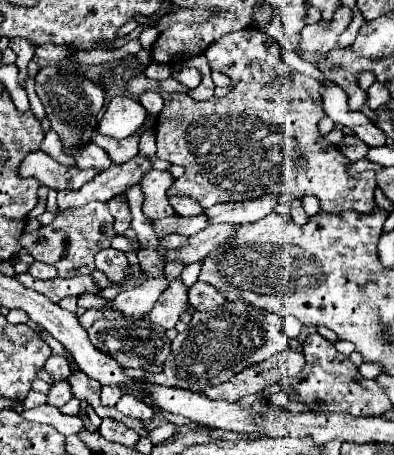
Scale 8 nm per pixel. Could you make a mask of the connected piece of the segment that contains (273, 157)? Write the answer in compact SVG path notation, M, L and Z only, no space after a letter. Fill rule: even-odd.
M240 29L214 41L204 55L213 71L222 72L232 79L234 89L226 97L212 97L210 101L194 101L182 93L162 93L166 105L154 127L158 157L184 167L184 175L174 179L168 189L168 197L192 197L206 209L226 201L246 201L268 193L290 193L296 197L316 195L326 213L340 213L344 209L358 213L374 211L374 171L364 171L358 177L346 175L346 157L318 131L318 121L326 117L320 97L322 85L312 77L284 69L288 65L282 61L282 49L274 37L258 29Z

